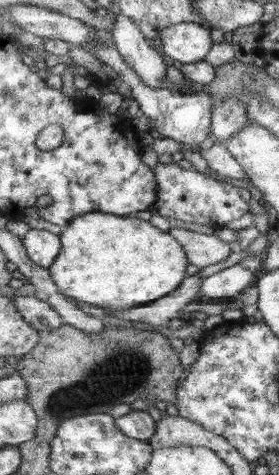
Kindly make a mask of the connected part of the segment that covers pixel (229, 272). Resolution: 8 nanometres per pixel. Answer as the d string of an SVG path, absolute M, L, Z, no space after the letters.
M238 262L204 278L201 284L202 298L208 302L236 300L246 289L256 285L258 276Z

